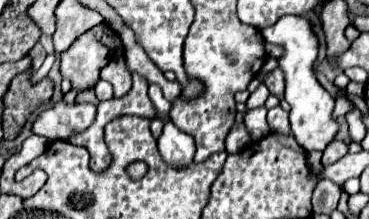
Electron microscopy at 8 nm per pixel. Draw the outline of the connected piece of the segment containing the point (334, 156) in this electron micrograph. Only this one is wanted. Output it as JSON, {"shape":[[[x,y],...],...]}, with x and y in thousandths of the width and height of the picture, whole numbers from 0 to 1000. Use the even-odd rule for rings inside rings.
{"shape":[[[900,644],[900,653],[883,671],[878,708],[873,708],[873,753],[883,763],[883,753],[916,735],[916,726],[932,717],[938,699],[943,699],[943,662],[938,662],[938,653],[927,653],[927,644]]]}

